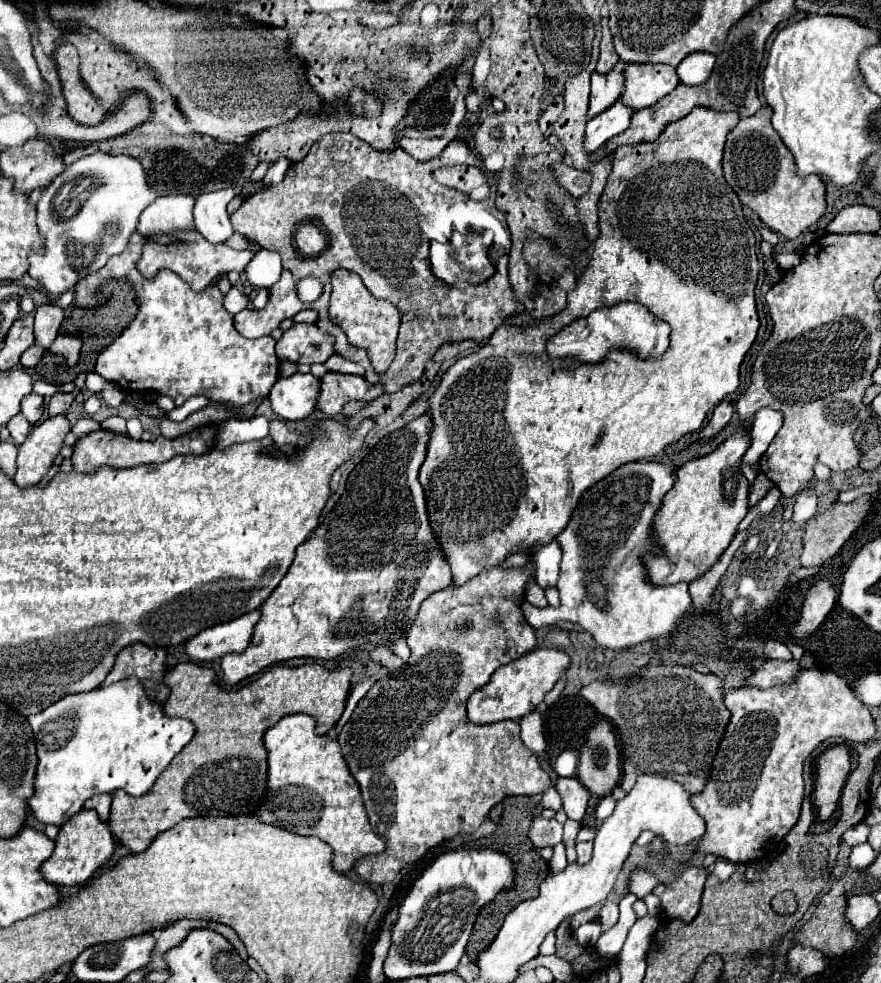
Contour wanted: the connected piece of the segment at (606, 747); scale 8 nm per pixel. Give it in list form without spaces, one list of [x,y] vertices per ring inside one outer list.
[[[598,721],[580,751],[578,779],[598,797],[608,795],[620,781],[620,753],[610,721]]]

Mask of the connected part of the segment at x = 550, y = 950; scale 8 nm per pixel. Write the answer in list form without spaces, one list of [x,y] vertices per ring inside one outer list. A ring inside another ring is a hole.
[[[551,931],[548,933],[544,941],[539,947],[539,953],[541,955],[553,955],[556,952],[556,932]]]

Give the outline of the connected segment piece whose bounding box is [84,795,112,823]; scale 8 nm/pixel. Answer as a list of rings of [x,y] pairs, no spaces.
[[[94,795],[90,797],[84,807],[86,809],[94,809],[98,813],[98,819],[100,821],[108,821],[108,809],[110,809],[110,801],[112,801],[112,795]]]

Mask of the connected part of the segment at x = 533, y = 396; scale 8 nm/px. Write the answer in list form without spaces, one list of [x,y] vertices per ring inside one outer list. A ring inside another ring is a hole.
[[[694,107],[686,117],[672,121],[668,127],[664,127],[662,135],[656,141],[618,147],[614,151],[612,175],[608,177],[606,189],[598,201],[600,235],[594,241],[594,251],[590,255],[590,263],[588,263],[586,273],[578,279],[576,289],[572,293],[568,293],[568,307],[562,313],[554,315],[554,319],[540,323],[540,327],[532,327],[526,331],[522,331],[520,327],[514,327],[514,325],[498,327],[496,333],[490,337],[490,341],[478,353],[460,357],[442,375],[438,387],[428,397],[426,413],[430,415],[432,429],[430,429],[426,459],[420,467],[420,483],[422,483],[424,493],[426,493],[430,529],[442,547],[446,563],[452,569],[452,585],[458,587],[458,585],[466,583],[470,577],[478,575],[480,571],[502,565],[510,555],[514,555],[518,551],[530,555],[530,551],[536,545],[554,541],[558,537],[558,533],[562,531],[562,527],[566,527],[570,523],[570,517],[572,517],[572,513],[574,513],[584,491],[588,491],[594,483],[602,481],[604,477],[608,477],[618,467],[626,465],[628,461],[650,459],[650,457],[658,455],[660,451],[664,451],[664,447],[668,447],[670,443],[676,443],[686,433],[698,431],[702,427],[706,415],[716,407],[716,403],[720,403],[726,395],[736,391],[736,387],[740,385],[740,381],[738,381],[740,363],[742,363],[744,355],[748,353],[748,349],[752,347],[756,333],[758,333],[758,327],[760,327],[758,313],[756,313],[756,301],[754,301],[754,289],[756,289],[760,265],[758,265],[758,257],[756,257],[754,233],[752,233],[748,221],[744,219],[742,205],[740,205],[736,193],[726,183],[724,173],[722,173],[724,139],[738,121],[740,121],[740,115],[736,111],[724,113],[724,111],[710,111],[706,107]],[[718,225],[722,225],[724,235],[718,235]],[[718,261],[722,261],[722,263],[726,261],[726,267],[718,267]],[[622,301],[636,301],[636,303],[648,307],[656,317],[670,323],[670,327],[672,327],[670,347],[662,359],[642,361],[642,359],[634,359],[632,355],[628,355],[624,351],[612,351],[606,357],[606,361],[602,361],[598,365],[584,365],[584,363],[578,365],[578,361],[558,361],[558,359],[552,361],[552,359],[548,359],[544,343],[550,335],[554,335],[564,325],[572,323],[574,319],[590,315],[594,309],[600,309],[606,303],[622,303]]]

